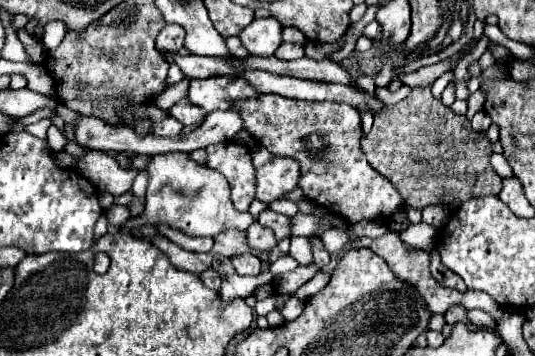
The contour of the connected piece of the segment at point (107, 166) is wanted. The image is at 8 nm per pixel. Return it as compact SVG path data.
M88 151L78 159L78 171L98 191L108 191L114 197L132 191L132 183L138 175L136 169L122 169L108 153Z

